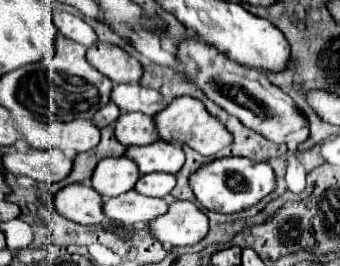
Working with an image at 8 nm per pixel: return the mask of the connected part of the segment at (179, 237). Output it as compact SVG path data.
M190 200L170 202L170 210L162 218L148 224L150 234L166 248L198 244L208 234L208 218Z

